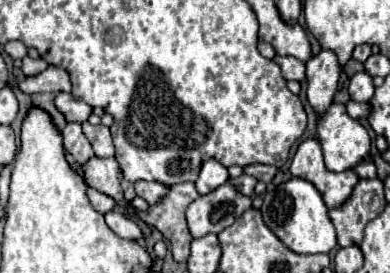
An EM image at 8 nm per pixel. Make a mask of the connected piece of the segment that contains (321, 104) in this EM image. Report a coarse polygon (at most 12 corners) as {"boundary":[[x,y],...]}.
{"boundary":[[320,51],[306,63],[308,103],[322,117],[338,87],[338,59]]}

